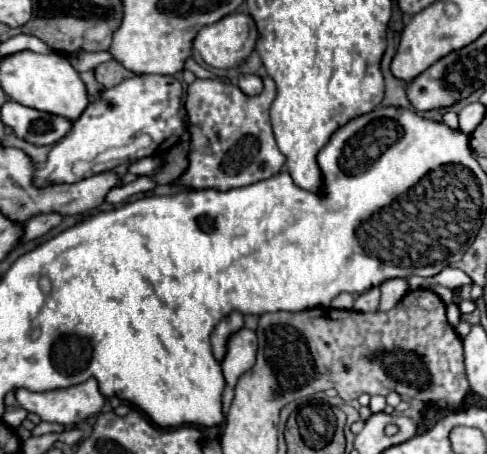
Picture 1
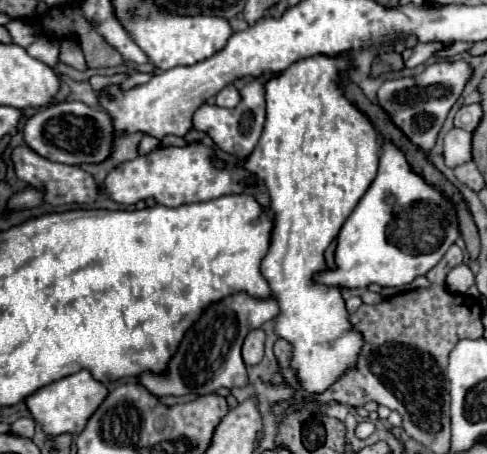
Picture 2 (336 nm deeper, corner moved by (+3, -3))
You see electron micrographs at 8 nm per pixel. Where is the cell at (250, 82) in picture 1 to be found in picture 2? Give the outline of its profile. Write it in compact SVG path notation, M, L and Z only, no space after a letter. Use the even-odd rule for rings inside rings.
M233 84L225 86L225 88L217 94L217 106L233 108L233 106L237 106L237 102L241 102L241 94L239 94L239 90L237 90Z

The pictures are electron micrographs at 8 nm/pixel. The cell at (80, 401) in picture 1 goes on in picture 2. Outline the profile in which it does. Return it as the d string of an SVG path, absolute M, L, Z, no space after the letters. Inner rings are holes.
M81 370L77 374L71 374L67 378L61 378L49 386L43 386L41 390L33 392L25 404L31 412L31 416L35 418L35 422L43 428L45 434L49 436L57 436L57 434L79 434L87 420L91 418L91 414L99 408L99 404L107 398L107 388L97 382L89 370Z

